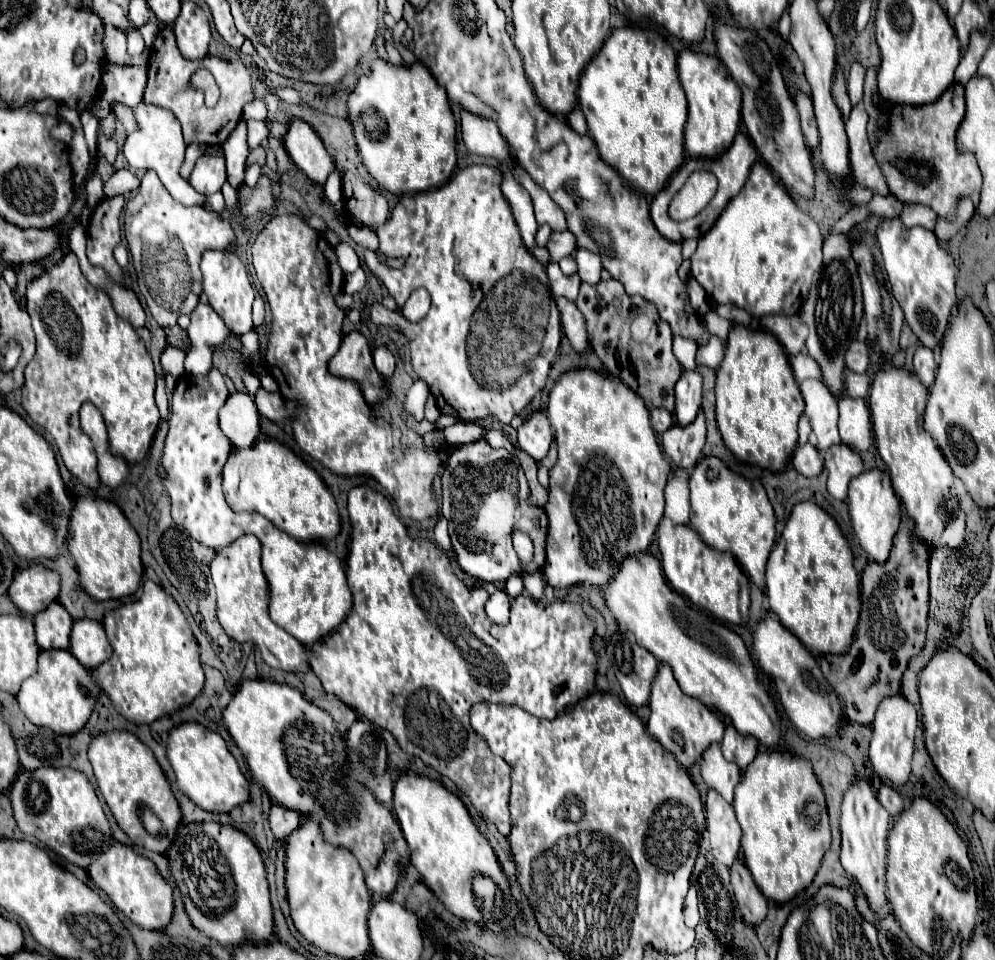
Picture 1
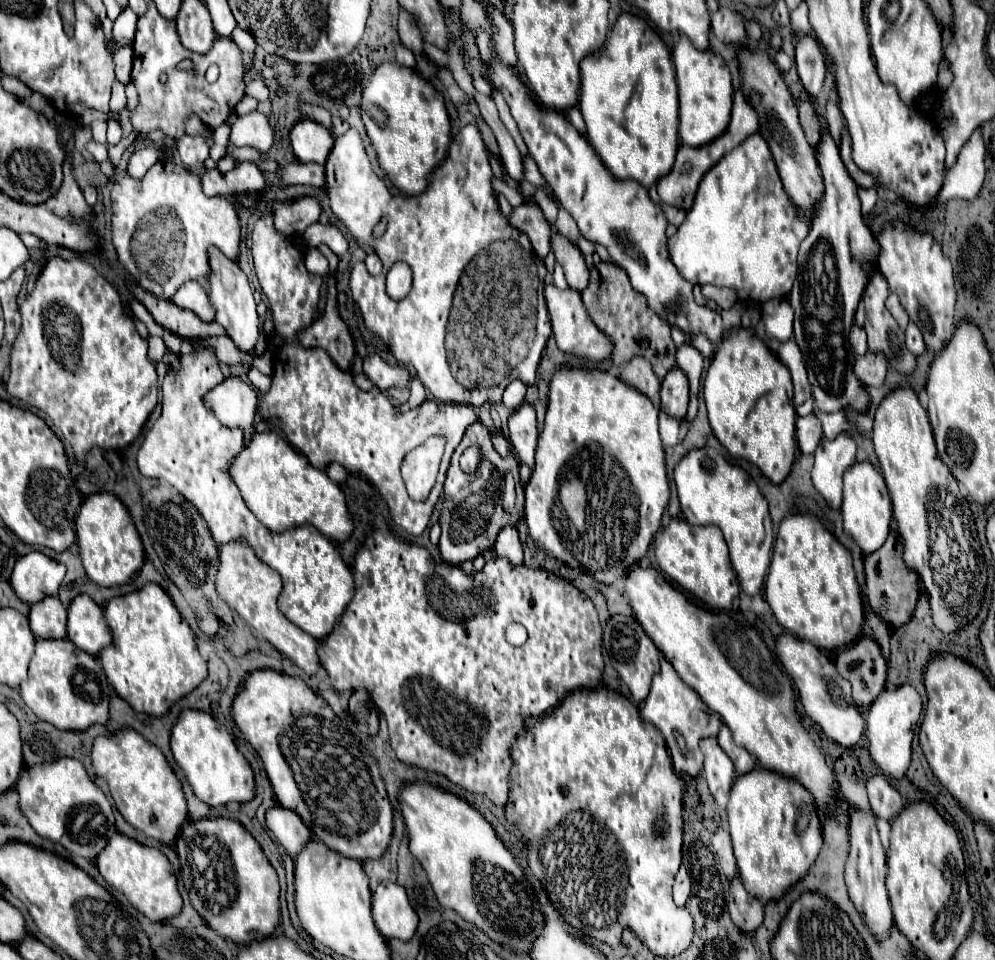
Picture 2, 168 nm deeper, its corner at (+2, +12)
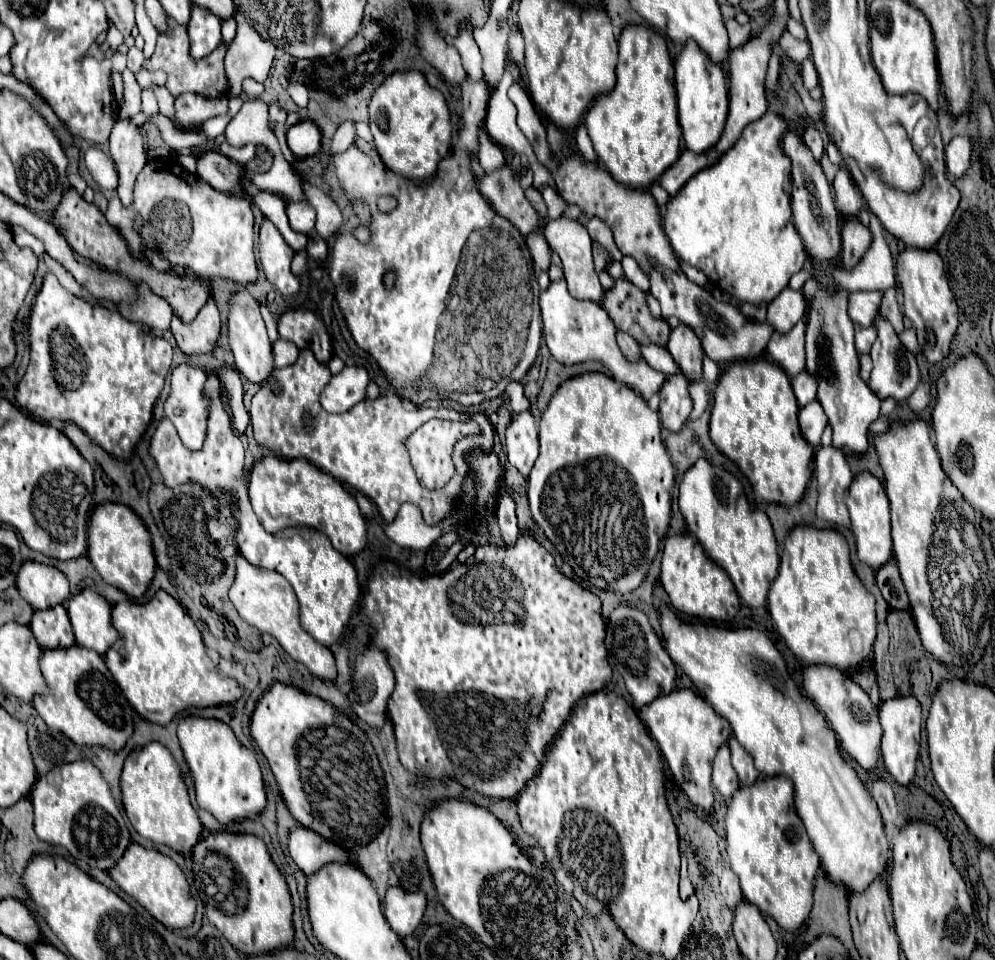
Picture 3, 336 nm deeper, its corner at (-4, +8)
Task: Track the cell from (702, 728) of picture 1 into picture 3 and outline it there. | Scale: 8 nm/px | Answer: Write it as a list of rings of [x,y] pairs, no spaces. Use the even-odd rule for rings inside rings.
[[[689,688],[673,690],[653,700],[649,706],[641,708],[639,718],[649,730],[651,738],[657,742],[659,752],[679,788],[689,796],[689,800],[703,810],[713,806],[713,788],[711,788],[711,764],[715,752],[721,744],[727,742],[731,728],[725,718],[715,714],[715,710]]]

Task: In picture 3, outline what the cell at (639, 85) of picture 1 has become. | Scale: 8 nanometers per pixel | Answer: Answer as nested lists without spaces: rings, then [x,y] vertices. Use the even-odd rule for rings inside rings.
[[[625,26],[619,36],[617,86],[597,98],[585,116],[599,162],[617,182],[649,188],[679,158],[681,126],[673,86],[673,62],[663,36],[647,26]]]

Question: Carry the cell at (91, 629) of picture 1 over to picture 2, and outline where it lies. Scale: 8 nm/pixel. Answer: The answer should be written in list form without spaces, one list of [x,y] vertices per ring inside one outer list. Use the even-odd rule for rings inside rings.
[[[87,594],[77,596],[69,606],[67,638],[91,656],[111,644],[111,630],[103,618],[103,610]]]

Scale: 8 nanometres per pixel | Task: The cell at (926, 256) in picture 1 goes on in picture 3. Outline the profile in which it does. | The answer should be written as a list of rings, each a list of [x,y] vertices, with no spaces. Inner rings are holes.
[[[903,250],[897,258],[897,282],[905,296],[905,316],[913,322],[917,330],[921,352],[929,362],[941,362],[945,356],[949,356],[957,330],[957,304],[953,300],[941,256],[933,250]]]

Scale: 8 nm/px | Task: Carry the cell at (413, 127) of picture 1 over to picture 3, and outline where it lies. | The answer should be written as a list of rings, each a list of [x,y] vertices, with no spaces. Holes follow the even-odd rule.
[[[395,72],[373,92],[369,102],[369,128],[381,160],[393,172],[409,180],[425,180],[435,174],[441,158],[451,148],[451,112],[443,94],[429,86],[421,72]]]

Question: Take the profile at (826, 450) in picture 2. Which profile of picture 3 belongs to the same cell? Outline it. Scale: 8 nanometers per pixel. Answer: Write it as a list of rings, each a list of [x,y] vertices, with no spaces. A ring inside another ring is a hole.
[[[833,446],[819,448],[815,454],[815,476],[819,484],[817,516],[837,526],[849,528],[849,516],[843,498],[853,482],[853,474],[845,454]]]

